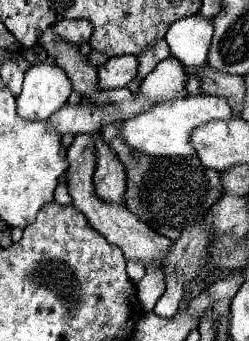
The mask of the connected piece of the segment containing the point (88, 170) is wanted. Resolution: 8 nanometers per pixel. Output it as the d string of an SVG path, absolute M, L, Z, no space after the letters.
M76 136L74 144L68 148L68 190L72 196L72 204L86 216L86 220L92 224L94 230L98 230L110 244L116 244L126 258L140 260L150 266L158 266L156 258L160 250L170 250L172 240L166 240L164 236L158 236L152 232L142 220L138 220L126 206L116 204L116 202L102 202L102 198L96 196L94 184L92 184L92 174L94 174L94 136Z

